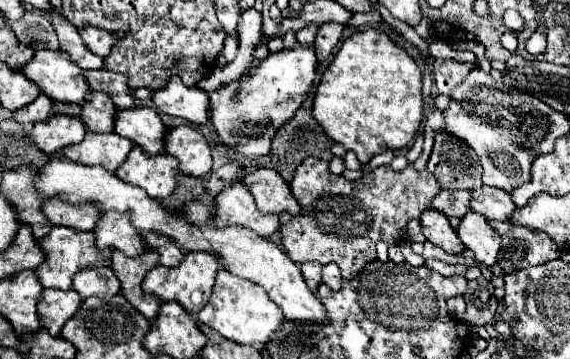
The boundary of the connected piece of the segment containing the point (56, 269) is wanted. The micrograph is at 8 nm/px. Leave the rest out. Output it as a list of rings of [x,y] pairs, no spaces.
[[[54,226],[48,236],[40,240],[40,248],[46,254],[46,260],[36,268],[36,276],[40,278],[40,284],[44,288],[58,288],[58,290],[70,290],[72,288],[72,276],[84,268],[104,266],[106,260],[112,256],[112,250],[104,250],[102,254],[94,246],[94,234],[92,232],[74,232],[66,226]]]

